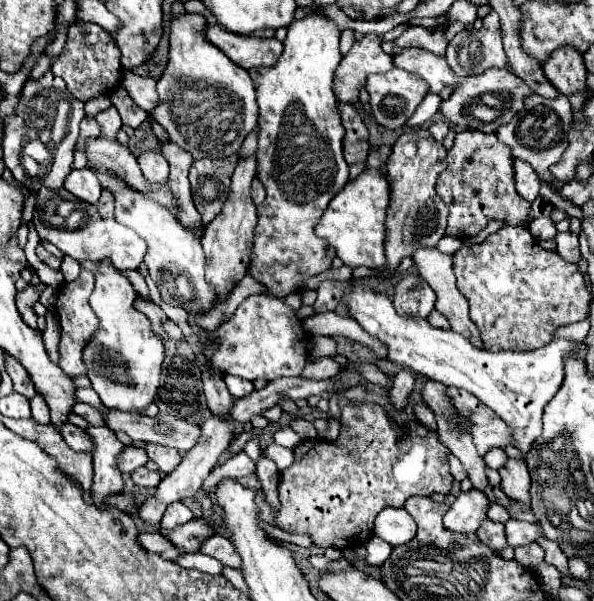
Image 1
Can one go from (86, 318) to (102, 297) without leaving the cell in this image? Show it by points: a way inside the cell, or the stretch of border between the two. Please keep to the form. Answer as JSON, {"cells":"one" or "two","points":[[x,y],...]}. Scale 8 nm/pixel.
{"cells":"two","points":[[86,346],[93,340],[94,335],[99,329],[98,316],[94,313],[89,302],[90,295],[95,289],[94,272]]}

